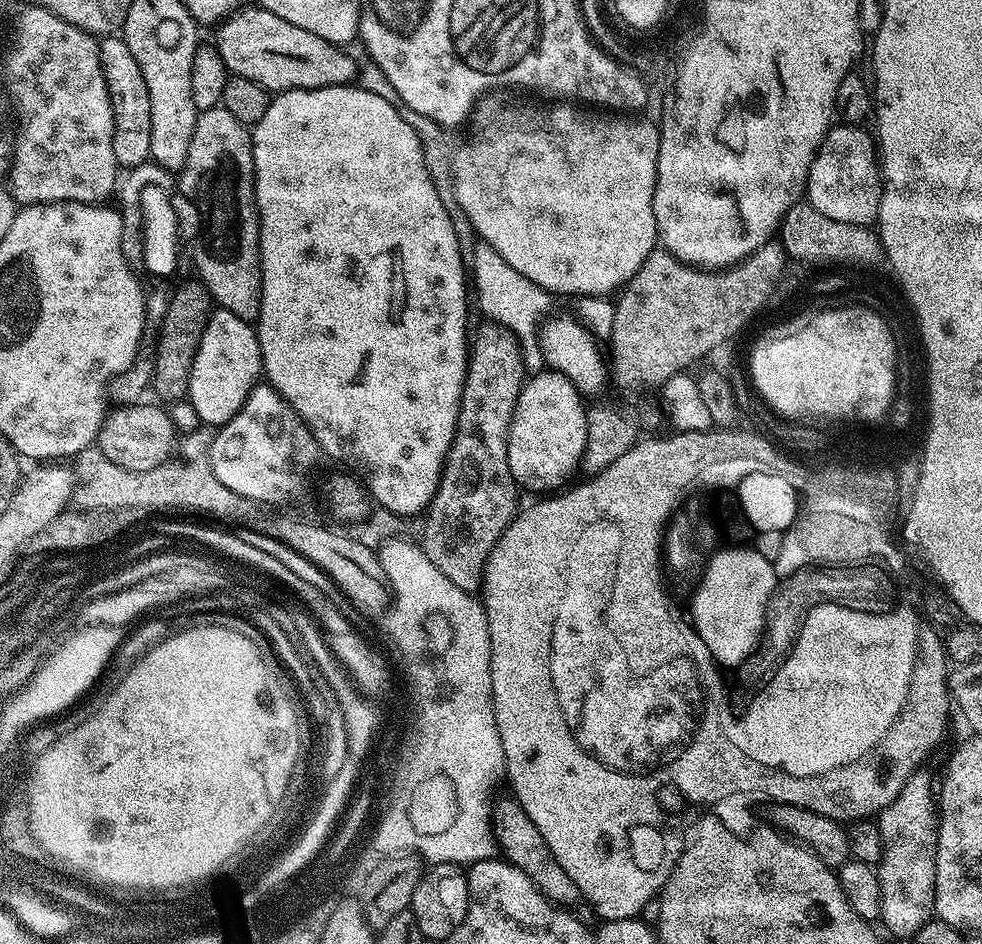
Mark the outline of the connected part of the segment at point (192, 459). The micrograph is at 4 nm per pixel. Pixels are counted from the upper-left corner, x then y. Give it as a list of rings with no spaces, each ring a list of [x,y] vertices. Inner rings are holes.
[[[199,430],[190,438],[185,439],[178,448],[178,455],[155,466],[152,470],[134,472],[115,465],[102,454],[97,446],[83,449],[74,457],[78,468],[78,495],[77,500],[87,506],[97,504],[191,504],[202,509],[205,517],[214,516],[218,520],[229,520],[241,529],[260,532],[260,520],[277,520],[281,513],[265,506],[250,497],[240,500],[242,494],[235,493],[215,477],[211,466],[211,446],[213,433],[208,430]]]

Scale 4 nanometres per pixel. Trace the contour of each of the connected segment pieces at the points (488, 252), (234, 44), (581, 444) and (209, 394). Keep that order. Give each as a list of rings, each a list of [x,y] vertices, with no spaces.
[[[483,242],[477,245],[472,260],[470,256],[470,280],[475,288],[475,303],[476,300],[480,303],[480,308],[488,315],[485,317],[489,321],[508,325],[521,338],[535,337],[538,332],[536,318],[547,308],[549,293],[530,282],[530,278],[522,278],[522,274],[518,274],[518,270],[514,270],[514,266],[510,266],[510,262],[498,254],[498,250]]]
[[[259,6],[243,7],[223,21],[215,32],[214,47],[222,54],[222,62],[226,62],[229,73],[258,82],[269,94],[295,88],[352,84],[358,76],[358,61],[341,45],[326,42],[326,38],[318,38],[318,34],[293,26]]]
[[[543,371],[537,376],[529,375],[525,379],[523,390],[518,394],[508,435],[508,461],[516,483],[521,489],[529,488],[532,492],[540,492],[536,494],[552,494],[563,489],[569,483],[567,480],[575,472],[577,474],[581,467],[587,440],[587,411],[586,404],[580,401],[583,400],[582,394],[562,373]]]
[[[217,307],[202,334],[202,342],[198,346],[198,354],[194,358],[188,379],[187,399],[192,402],[201,423],[206,426],[223,426],[230,422],[242,410],[252,389],[261,383],[263,367],[255,327],[249,321],[238,318],[238,314],[230,314],[230,310]]]

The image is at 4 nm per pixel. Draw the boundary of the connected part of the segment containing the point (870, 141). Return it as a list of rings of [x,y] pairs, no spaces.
[[[837,123],[829,128],[828,136],[817,150],[814,162],[808,171],[806,189],[807,203],[818,210],[818,214],[826,214],[826,218],[834,218],[834,222],[850,222],[872,226],[880,219],[880,190],[882,187],[882,165],[878,159],[878,144],[867,127],[854,124]]]

